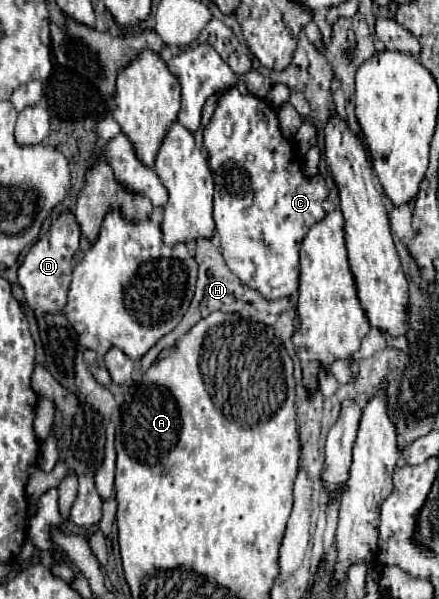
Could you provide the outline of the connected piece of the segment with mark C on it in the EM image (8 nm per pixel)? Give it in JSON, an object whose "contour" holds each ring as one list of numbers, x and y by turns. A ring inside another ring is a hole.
{"contour":[[235,87,221,97,217,111,203,129,203,151,209,155,209,167,217,179,213,221,227,267,245,287,253,287,267,301,295,295,299,287,301,241,309,227,325,217,323,201,329,195,325,179,319,173,311,177,303,173,295,143,279,129,277,111,265,99,251,93,241,95]]}

